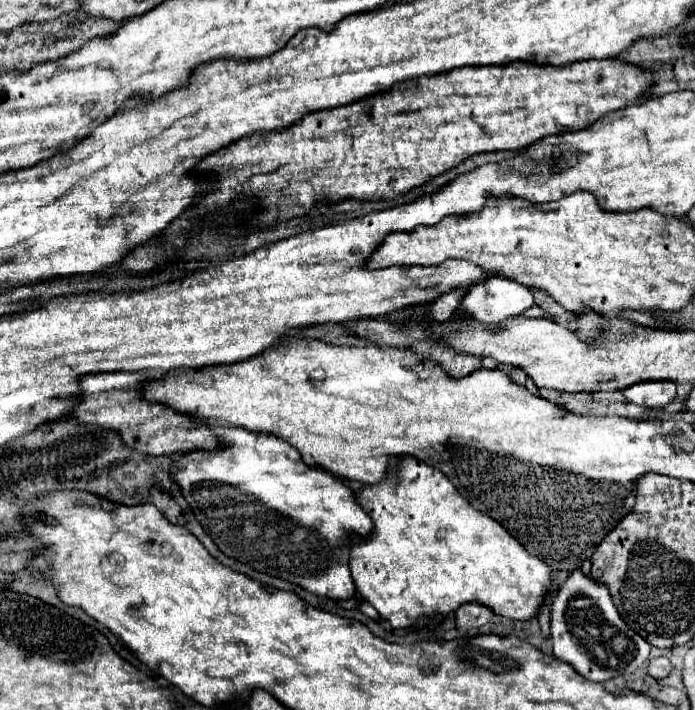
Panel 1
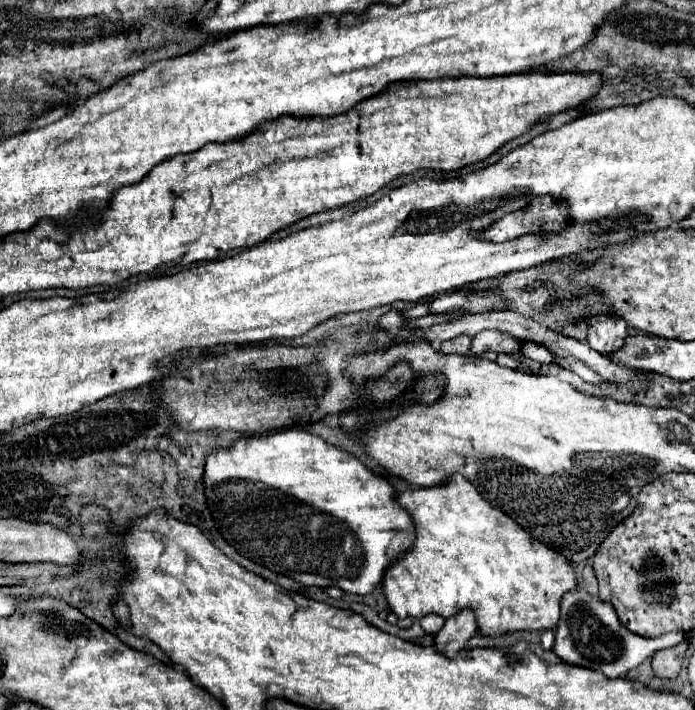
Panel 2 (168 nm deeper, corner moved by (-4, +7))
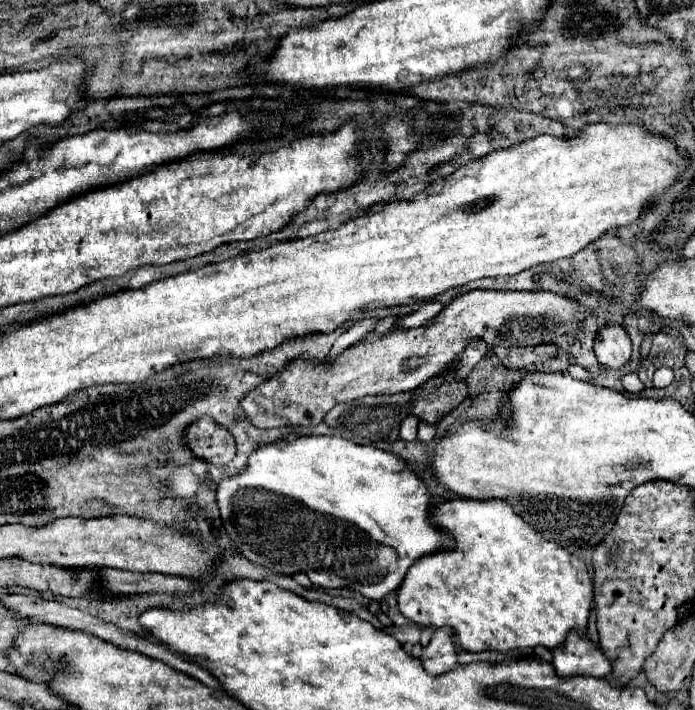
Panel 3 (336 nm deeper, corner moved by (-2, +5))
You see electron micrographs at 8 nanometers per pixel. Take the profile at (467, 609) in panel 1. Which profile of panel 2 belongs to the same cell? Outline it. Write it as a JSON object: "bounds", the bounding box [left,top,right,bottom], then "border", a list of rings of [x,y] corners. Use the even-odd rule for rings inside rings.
{"bounds":[434,610,476,658],"border":[[[462,610],[456,616],[446,618],[442,630],[434,638],[434,648],[446,658],[456,658],[466,648],[468,640],[476,634],[476,618],[472,610]]]}

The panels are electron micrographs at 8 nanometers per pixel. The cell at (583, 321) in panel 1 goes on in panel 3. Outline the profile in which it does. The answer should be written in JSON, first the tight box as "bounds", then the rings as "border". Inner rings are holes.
{"bounds":[594,324,632,370],"border":[[[620,324],[600,326],[594,340],[594,352],[602,366],[608,366],[614,370],[622,368],[632,354],[632,344],[626,328]]]}

